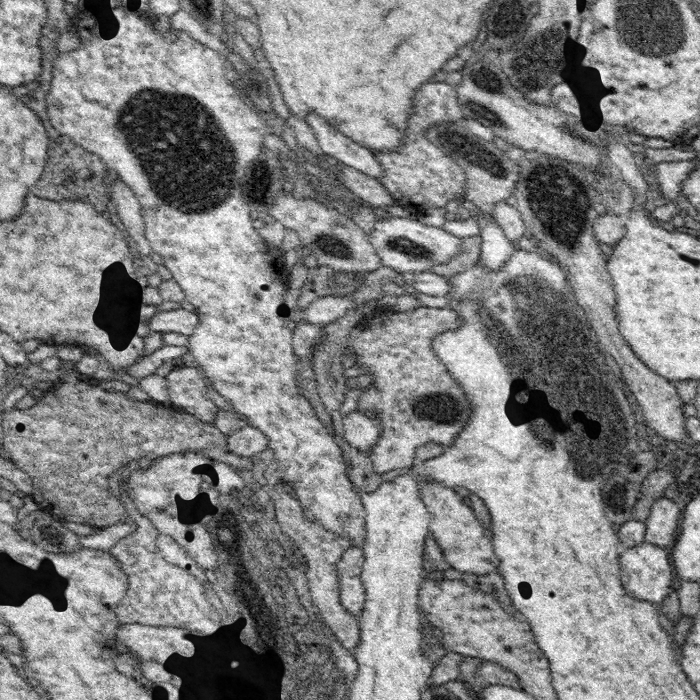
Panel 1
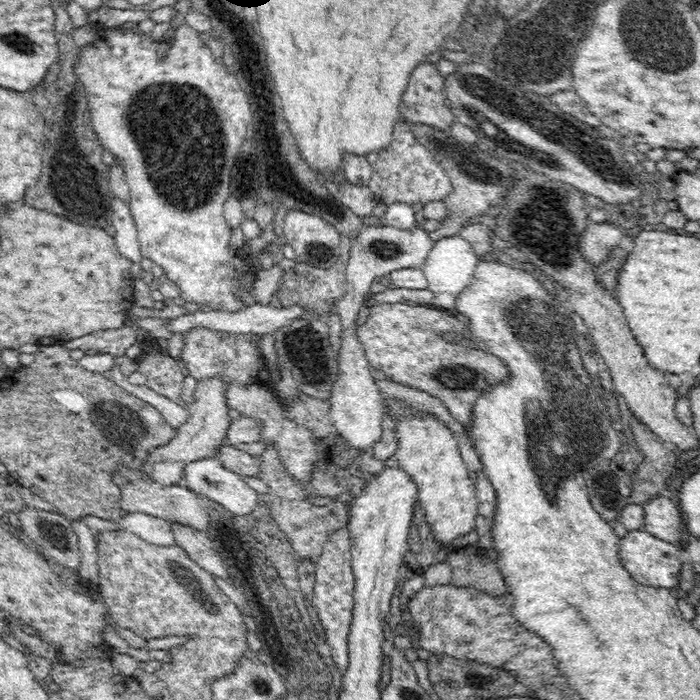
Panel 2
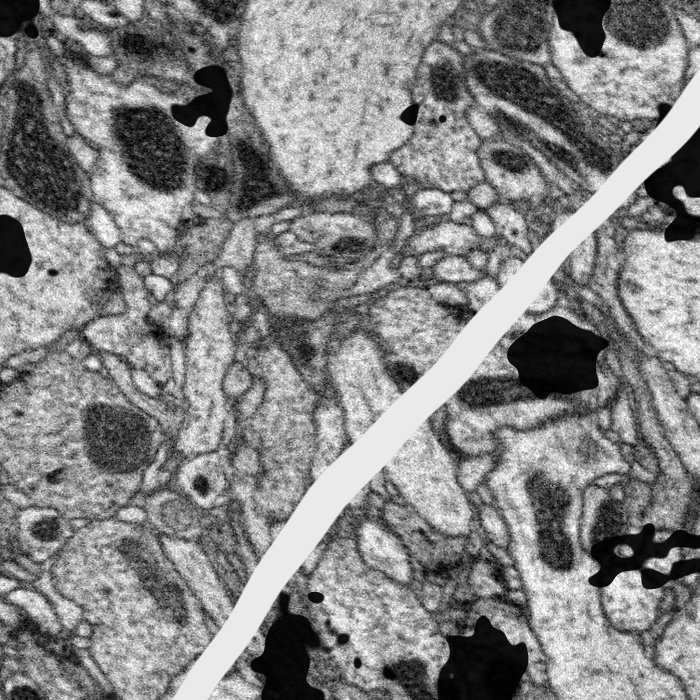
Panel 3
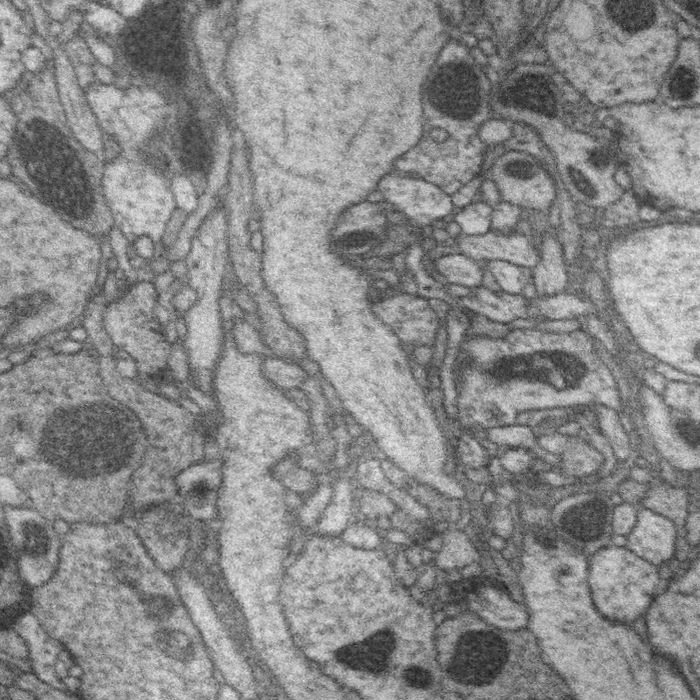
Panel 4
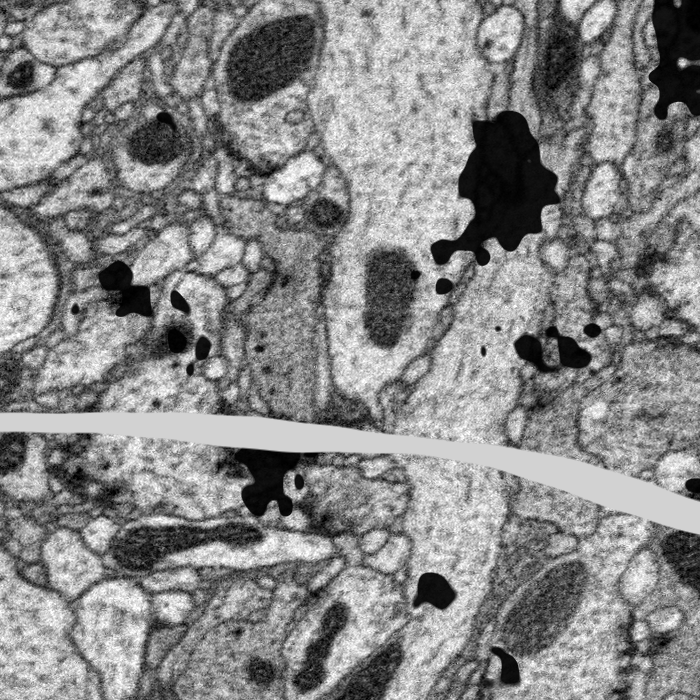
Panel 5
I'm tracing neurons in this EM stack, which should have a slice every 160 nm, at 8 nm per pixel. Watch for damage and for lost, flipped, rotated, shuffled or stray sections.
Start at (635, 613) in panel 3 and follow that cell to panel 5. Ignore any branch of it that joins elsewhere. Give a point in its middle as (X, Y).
(112, 616)

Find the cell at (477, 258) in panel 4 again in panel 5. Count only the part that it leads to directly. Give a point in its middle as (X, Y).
(167, 250)

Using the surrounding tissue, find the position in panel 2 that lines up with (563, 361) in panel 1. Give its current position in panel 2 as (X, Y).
(559, 356)

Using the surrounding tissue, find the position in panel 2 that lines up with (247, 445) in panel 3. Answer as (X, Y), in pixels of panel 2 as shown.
(255, 456)

